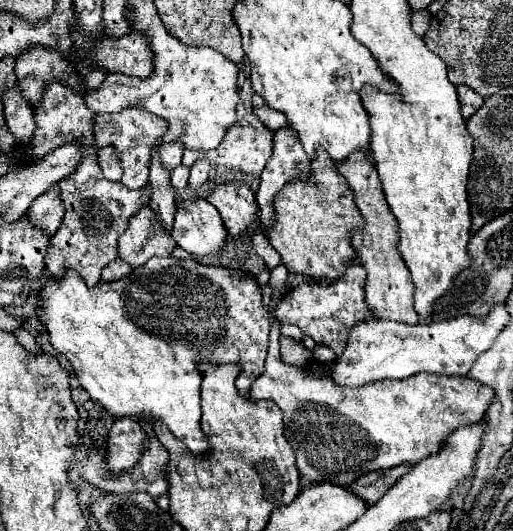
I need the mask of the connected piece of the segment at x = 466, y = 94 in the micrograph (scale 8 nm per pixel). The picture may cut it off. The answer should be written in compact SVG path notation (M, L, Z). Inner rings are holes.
M458 85L458 99L462 105L464 119L474 115L474 111L478 111L478 107L482 107L482 103L484 103L484 99L480 95L476 95L468 85Z

